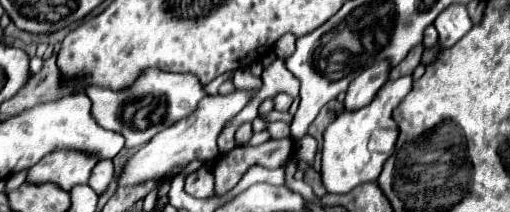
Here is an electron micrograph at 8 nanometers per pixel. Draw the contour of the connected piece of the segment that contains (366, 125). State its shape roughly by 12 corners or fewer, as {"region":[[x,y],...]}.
{"region":[[412,76],[388,80],[360,110],[344,110],[324,132],[322,182],[348,194],[376,182],[390,154],[370,152],[376,128]]}

